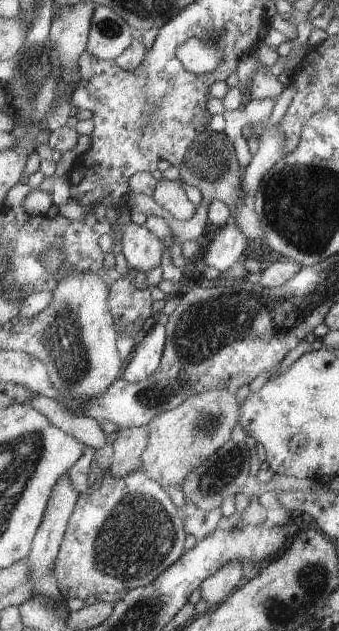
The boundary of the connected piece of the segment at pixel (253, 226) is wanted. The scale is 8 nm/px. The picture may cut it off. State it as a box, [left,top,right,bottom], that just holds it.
[180,128,266,241]

